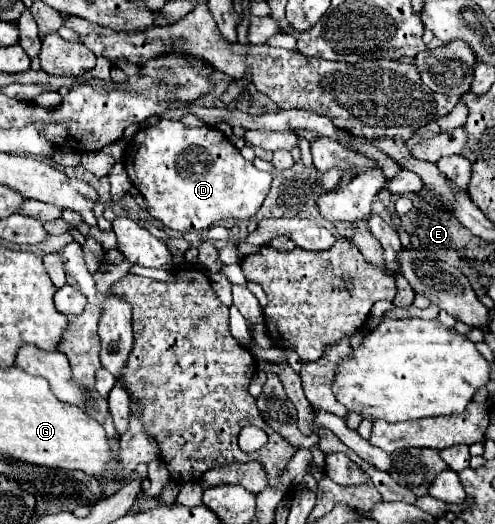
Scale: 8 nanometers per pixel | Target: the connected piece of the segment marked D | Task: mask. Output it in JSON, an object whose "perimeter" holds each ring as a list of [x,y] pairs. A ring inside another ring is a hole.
{"perimeter":[[[161,118],[159,124],[141,128],[129,142],[123,164],[133,186],[147,200],[149,214],[179,232],[205,230],[225,220],[249,220],[271,188],[271,174],[247,162],[221,130],[191,128],[179,120]]]}

